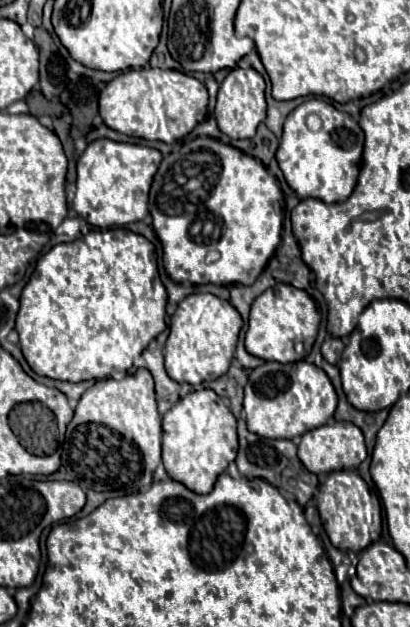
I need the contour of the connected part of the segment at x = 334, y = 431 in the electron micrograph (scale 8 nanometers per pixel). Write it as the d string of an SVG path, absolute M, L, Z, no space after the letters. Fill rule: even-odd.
M329 422L325 426L309 430L303 434L299 444L299 460L313 474L357 468L365 458L367 458L367 448L365 448L363 432L353 422Z

